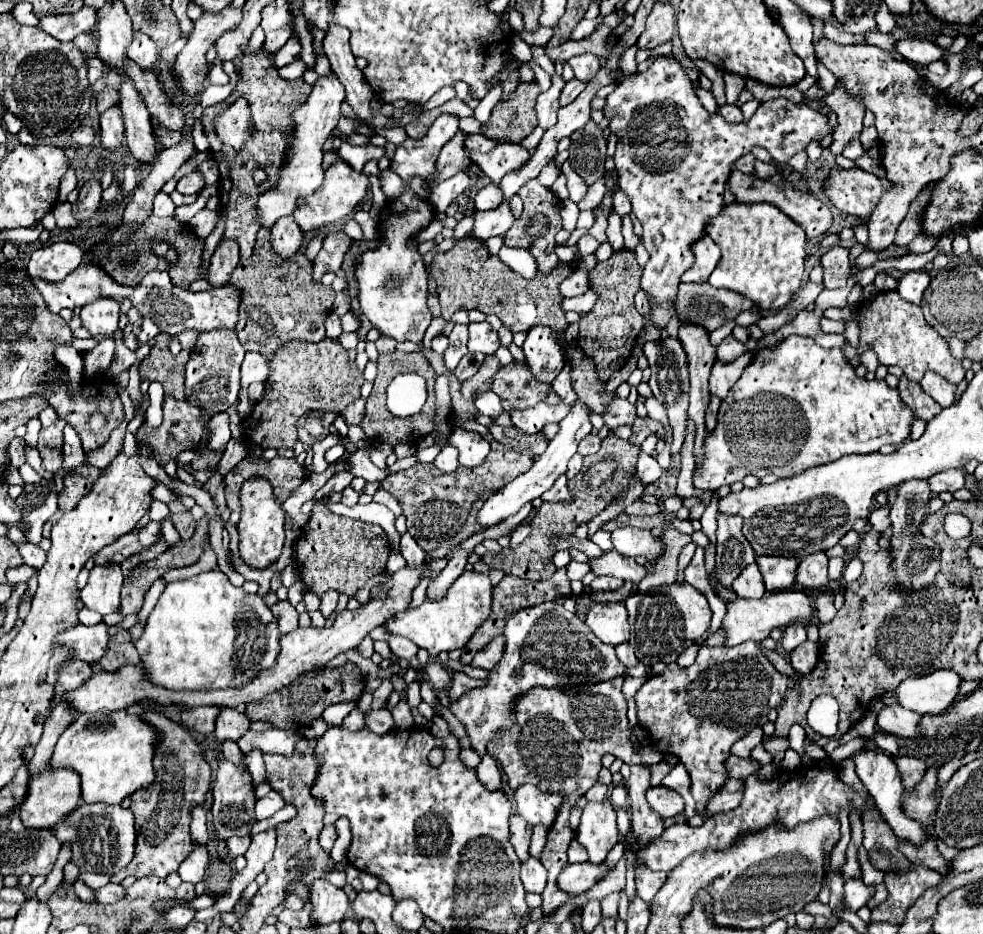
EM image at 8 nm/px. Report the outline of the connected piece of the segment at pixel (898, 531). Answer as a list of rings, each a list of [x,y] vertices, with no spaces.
[[[909,479],[897,487],[897,501],[891,507],[891,521],[893,521],[893,567],[897,571],[899,583],[903,585],[903,591],[909,589],[921,589],[923,585],[931,583],[939,571],[939,547],[933,539],[923,537],[919,533],[919,527],[927,513],[927,503],[931,499],[929,483],[925,479]]]

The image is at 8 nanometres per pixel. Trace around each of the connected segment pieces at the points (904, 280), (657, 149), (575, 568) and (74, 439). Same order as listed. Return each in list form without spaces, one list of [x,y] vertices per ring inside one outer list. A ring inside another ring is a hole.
[[[909,271],[905,273],[901,279],[899,279],[899,285],[897,285],[897,293],[909,301],[909,303],[915,303],[919,305],[921,299],[923,299],[923,293],[925,289],[929,287],[929,273],[925,271]]]
[[[659,59],[641,75],[623,77],[621,69],[615,73],[615,91],[607,95],[605,115],[609,117],[609,131],[619,137],[615,151],[615,169],[619,173],[619,189],[627,193],[633,201],[633,213],[643,225],[643,245],[649,251],[649,261],[643,267],[641,289],[649,299],[649,315],[643,319],[641,331],[647,327],[665,329],[669,321],[675,317],[673,307],[677,299],[677,287],[681,275],[693,265],[691,245],[705,235],[707,219],[719,215],[723,209],[723,191],[725,183],[731,175],[731,165],[745,153],[749,153],[755,145],[767,149],[771,157],[779,163],[787,163],[795,153],[803,151],[807,143],[815,137],[825,137],[831,131],[827,125],[827,117],[809,109],[807,105],[795,105],[787,99],[773,99],[761,103],[751,121],[745,123],[727,123],[717,113],[709,113],[699,97],[693,91],[693,83],[687,77],[685,69],[679,61]]]
[[[569,561],[569,565],[567,565],[567,575],[569,575],[569,579],[571,579],[571,581],[582,580],[589,571],[591,571],[591,569],[589,569],[589,565],[587,565],[587,563]]]
[[[65,427],[65,437],[63,437],[63,465],[55,473],[55,479],[61,479],[69,469],[79,467],[85,461],[85,451],[81,447],[81,439],[73,427]]]

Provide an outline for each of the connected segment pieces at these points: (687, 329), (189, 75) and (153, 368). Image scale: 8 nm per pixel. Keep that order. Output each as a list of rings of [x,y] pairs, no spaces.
[[[679,321],[679,335],[689,359],[689,375],[691,375],[691,401],[689,401],[689,417],[697,425],[693,454],[695,462],[705,459],[703,455],[703,441],[707,435],[705,429],[705,411],[709,405],[709,375],[715,363],[715,347],[709,341],[709,331],[705,327],[697,327],[695,323],[681,323]]]
[[[225,7],[225,11],[203,13],[199,21],[195,21],[195,29],[189,35],[185,49],[175,59],[175,77],[183,87],[185,95],[197,95],[203,89],[207,77],[207,49],[225,33],[235,29],[241,23],[239,7]]]
[[[153,347],[149,357],[145,361],[141,361],[141,367],[139,367],[139,373],[141,377],[149,379],[149,381],[159,381],[165,389],[165,393],[171,393],[175,399],[185,399],[185,365],[189,361],[189,351],[181,351],[179,357],[171,355],[167,349],[157,349]]]

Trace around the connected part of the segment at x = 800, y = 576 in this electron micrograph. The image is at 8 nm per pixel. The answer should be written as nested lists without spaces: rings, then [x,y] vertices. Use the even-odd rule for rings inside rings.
[[[817,551],[817,553],[803,557],[799,563],[799,569],[797,569],[797,583],[803,589],[825,587],[829,583],[827,561],[829,561],[829,557],[823,551]]]

